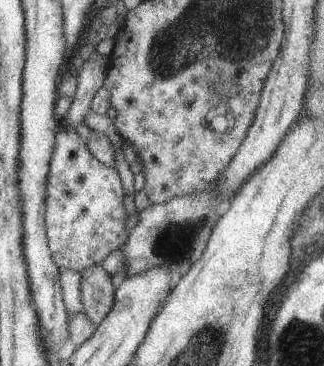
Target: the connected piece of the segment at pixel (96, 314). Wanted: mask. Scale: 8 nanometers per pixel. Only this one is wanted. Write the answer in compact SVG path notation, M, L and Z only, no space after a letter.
M100 265L80 271L80 302L85 318L97 326L113 304L114 279Z

